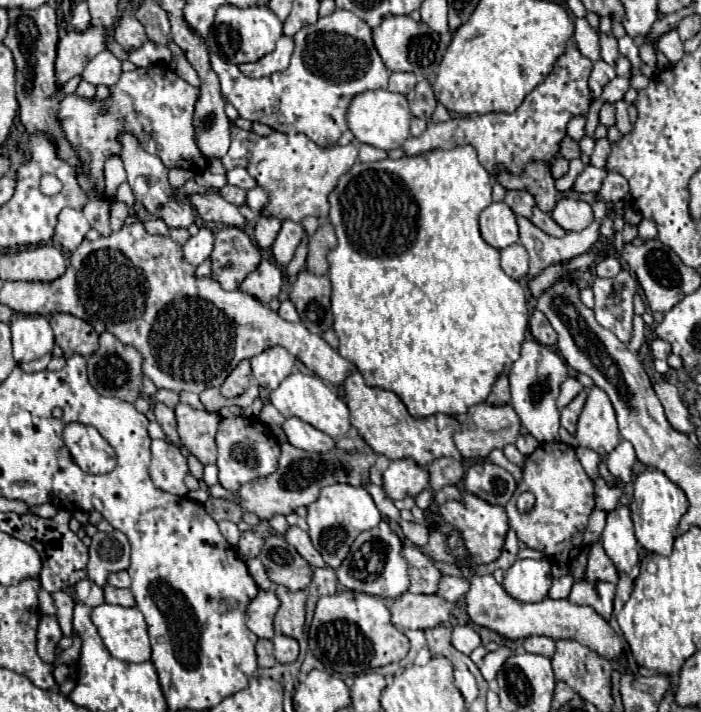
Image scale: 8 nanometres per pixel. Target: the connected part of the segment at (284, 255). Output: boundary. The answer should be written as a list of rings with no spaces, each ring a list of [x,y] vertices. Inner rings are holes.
[[[288,219],[282,221],[282,229],[280,229],[280,233],[272,245],[272,253],[274,253],[274,259],[278,265],[290,263],[290,259],[292,259],[302,237],[304,237],[304,229],[300,223],[288,221]]]

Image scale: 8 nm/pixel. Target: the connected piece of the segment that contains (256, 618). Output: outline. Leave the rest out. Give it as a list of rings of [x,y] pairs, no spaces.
[[[260,589],[258,595],[246,607],[246,625],[248,625],[248,629],[252,633],[256,633],[256,637],[272,639],[274,637],[272,621],[274,621],[274,615],[276,615],[278,607],[280,607],[280,599],[276,597],[276,593]]]

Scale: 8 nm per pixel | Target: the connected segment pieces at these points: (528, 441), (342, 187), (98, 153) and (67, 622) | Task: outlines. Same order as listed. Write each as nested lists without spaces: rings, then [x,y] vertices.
[[[520,435],[520,437],[518,437],[518,441],[516,441],[518,451],[520,451],[520,453],[524,453],[524,455],[530,455],[538,445],[540,445],[540,443],[538,443],[532,435],[528,435],[528,437],[522,437],[522,435]]]
[[[472,145],[454,147],[454,149],[436,149],[426,155],[400,157],[398,161],[384,159],[374,163],[356,161],[348,173],[344,173],[336,189],[328,195],[330,203],[330,223],[334,225],[338,245],[328,253],[332,281],[332,313],[334,313],[334,331],[340,339],[340,355],[354,363],[362,373],[366,385],[382,387],[396,393],[406,405],[412,417],[428,417],[434,413],[460,415],[466,413],[472,405],[486,401],[492,385],[500,375],[508,375],[514,361],[520,357],[520,347],[526,339],[528,327],[528,305],[526,293],[518,281],[508,277],[500,267],[500,251],[488,245],[478,229],[478,215],[492,203],[492,179],[488,171],[478,163],[476,149]]]
[[[154,63],[150,67],[138,67],[134,71],[122,73],[120,81],[110,87],[108,101],[92,99],[84,101],[78,95],[66,95],[60,103],[58,121],[66,131],[68,141],[76,145],[84,163],[90,165],[96,187],[104,189],[104,173],[102,165],[106,157],[120,151],[116,135],[124,129],[132,131],[144,149],[162,159],[162,163],[170,167],[182,167],[192,171],[194,175],[204,173],[208,169],[208,159],[202,155],[196,143],[194,129],[194,105],[198,101],[200,89],[186,83],[164,63]]]
[[[56,591],[52,593],[52,599],[54,599],[54,605],[56,605],[56,619],[62,627],[62,633],[64,636],[70,637],[72,635],[72,609],[74,609],[74,599],[64,593],[64,591]]]

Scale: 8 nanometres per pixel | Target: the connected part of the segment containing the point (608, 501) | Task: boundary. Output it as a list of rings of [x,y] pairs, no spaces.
[[[598,477],[594,481],[596,485],[596,507],[602,511],[612,511],[620,505],[620,497],[622,497],[622,481],[618,479],[616,485],[608,485],[602,477]]]

